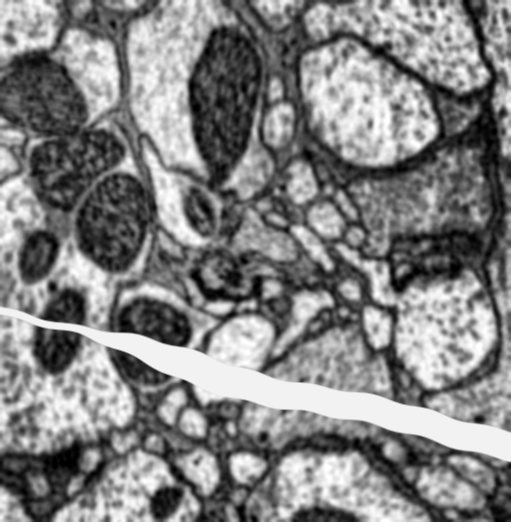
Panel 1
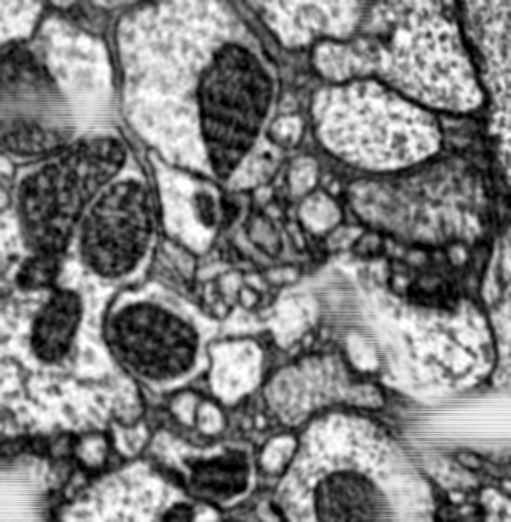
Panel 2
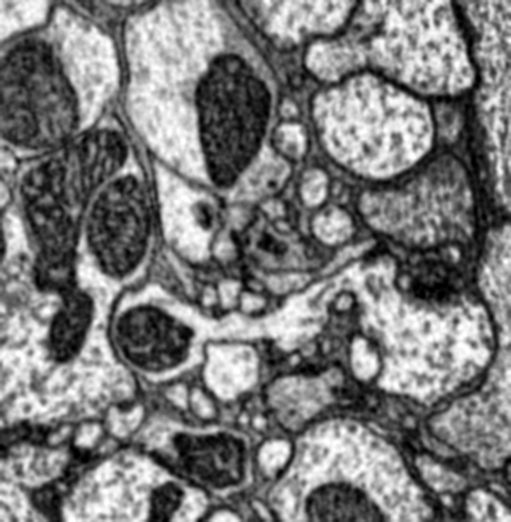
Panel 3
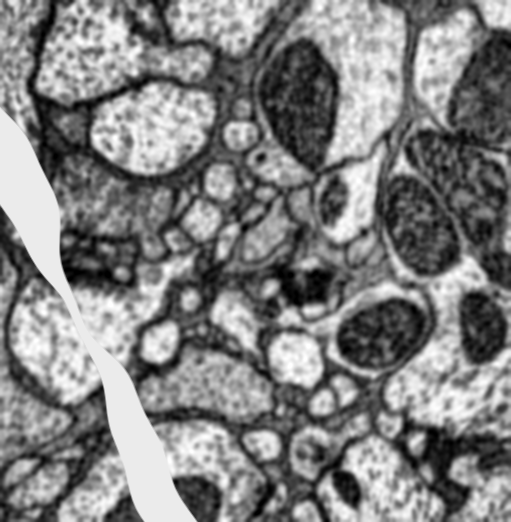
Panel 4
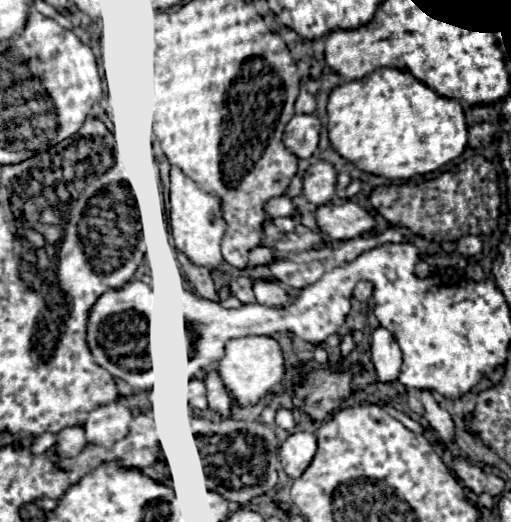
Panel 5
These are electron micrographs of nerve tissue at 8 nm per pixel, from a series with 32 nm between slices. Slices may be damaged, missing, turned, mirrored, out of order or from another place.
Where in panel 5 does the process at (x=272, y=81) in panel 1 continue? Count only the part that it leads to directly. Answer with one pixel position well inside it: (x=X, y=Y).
(x=305, y=103)

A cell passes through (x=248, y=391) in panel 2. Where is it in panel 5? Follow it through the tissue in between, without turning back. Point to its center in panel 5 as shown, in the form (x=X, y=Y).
(x=254, y=367)

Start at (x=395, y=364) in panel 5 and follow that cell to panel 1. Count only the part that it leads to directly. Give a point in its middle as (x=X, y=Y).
(x=377, y=325)

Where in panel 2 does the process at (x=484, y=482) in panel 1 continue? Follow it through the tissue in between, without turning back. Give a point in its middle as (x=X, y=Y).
(x=469, y=459)

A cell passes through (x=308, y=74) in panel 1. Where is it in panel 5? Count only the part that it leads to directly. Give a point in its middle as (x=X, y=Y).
(x=384, y=120)

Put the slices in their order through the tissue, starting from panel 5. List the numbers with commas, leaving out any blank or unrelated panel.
5, 3, 2, 4, 1

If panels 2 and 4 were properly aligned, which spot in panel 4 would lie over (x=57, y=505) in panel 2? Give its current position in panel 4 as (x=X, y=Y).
(x=440, y=498)

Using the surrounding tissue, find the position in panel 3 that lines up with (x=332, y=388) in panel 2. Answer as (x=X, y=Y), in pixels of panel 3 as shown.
(x=332, y=395)

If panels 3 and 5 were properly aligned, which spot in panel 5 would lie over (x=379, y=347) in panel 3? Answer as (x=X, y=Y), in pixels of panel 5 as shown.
(x=399, y=336)

